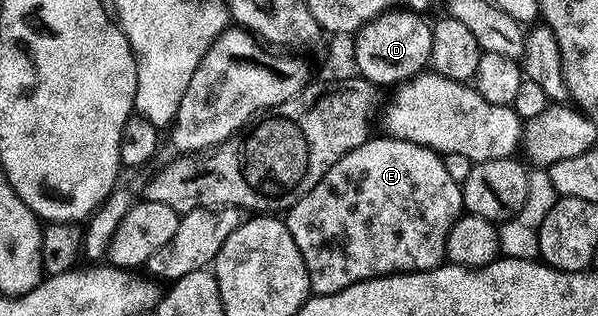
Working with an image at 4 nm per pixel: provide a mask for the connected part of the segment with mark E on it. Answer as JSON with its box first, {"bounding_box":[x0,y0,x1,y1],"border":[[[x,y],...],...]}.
{"bounding_box":[286,137,464,294],"border":[[[368,137],[365,144],[341,156],[317,185],[286,211],[287,227],[305,260],[315,294],[336,294],[358,282],[389,274],[434,270],[444,261],[449,232],[464,213],[462,185],[445,172],[443,159],[436,151],[400,138],[382,137]]]}

